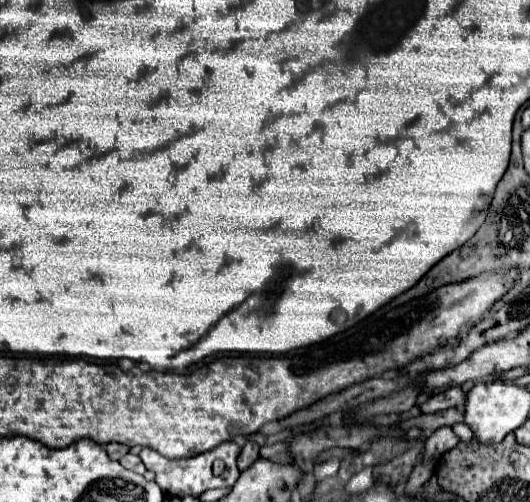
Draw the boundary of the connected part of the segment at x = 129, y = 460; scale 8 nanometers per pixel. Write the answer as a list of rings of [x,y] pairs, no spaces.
[[[127,453],[127,455],[121,459],[121,465],[123,465],[125,469],[133,469],[133,471],[137,471],[137,473],[145,473],[145,465],[141,463],[141,459],[139,459],[137,455]]]

